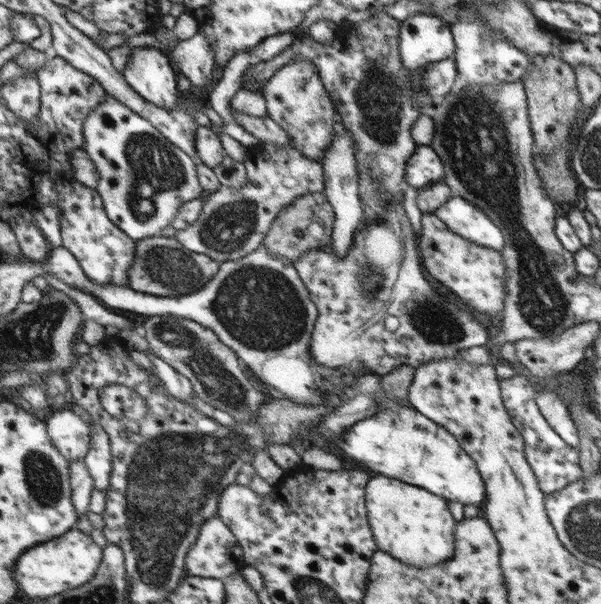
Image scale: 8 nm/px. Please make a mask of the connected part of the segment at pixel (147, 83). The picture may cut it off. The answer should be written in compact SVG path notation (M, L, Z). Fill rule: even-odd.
M159 46L134 48L122 75L146 101L166 110L178 107L177 73L167 50Z

